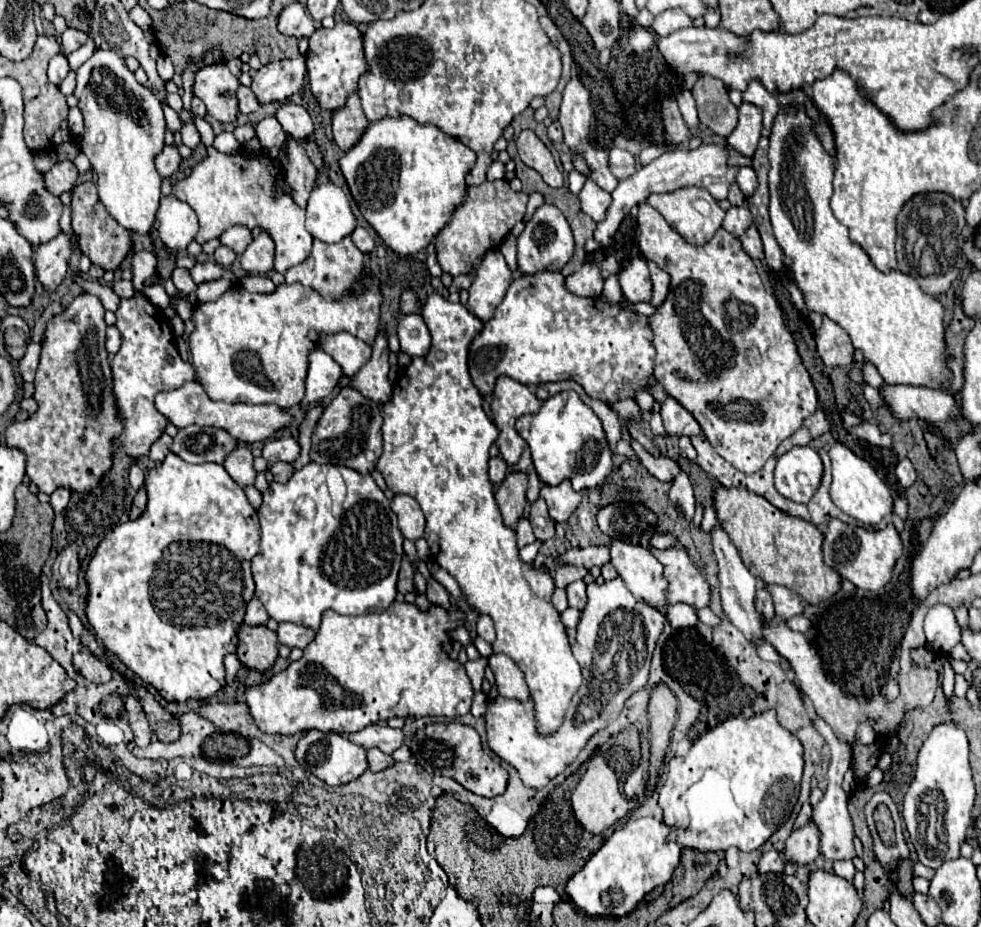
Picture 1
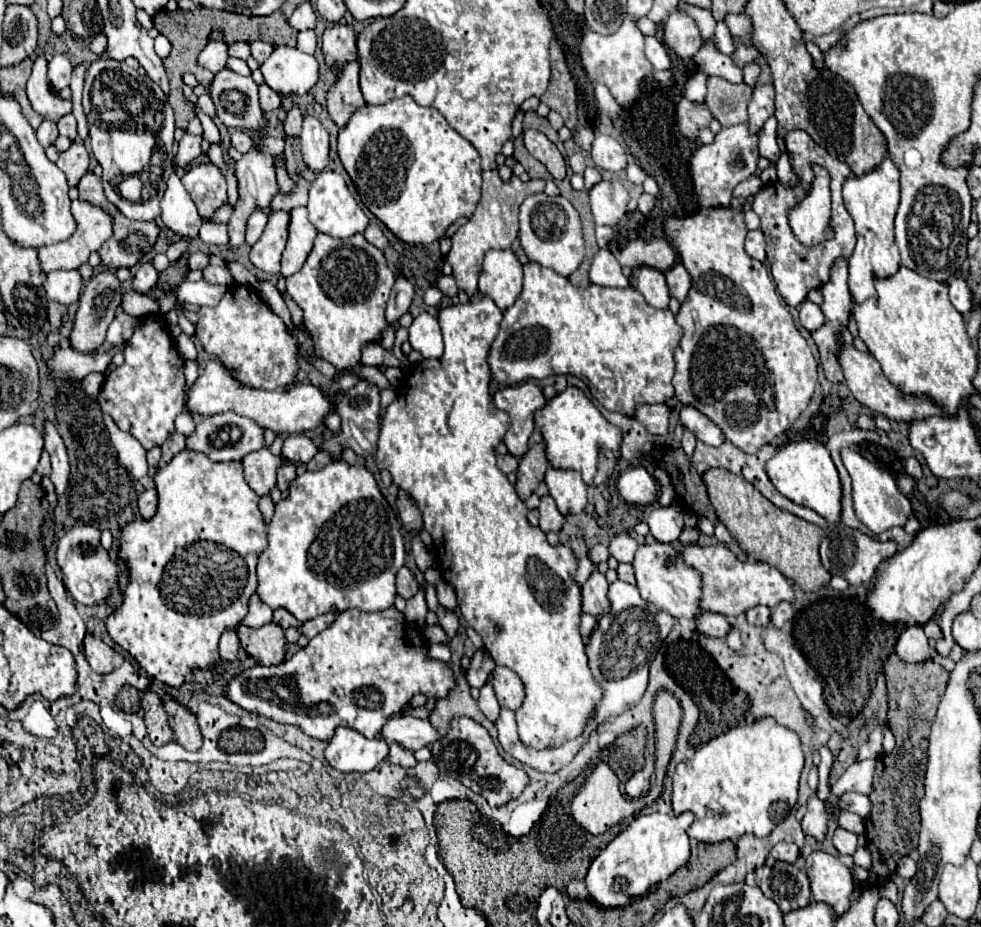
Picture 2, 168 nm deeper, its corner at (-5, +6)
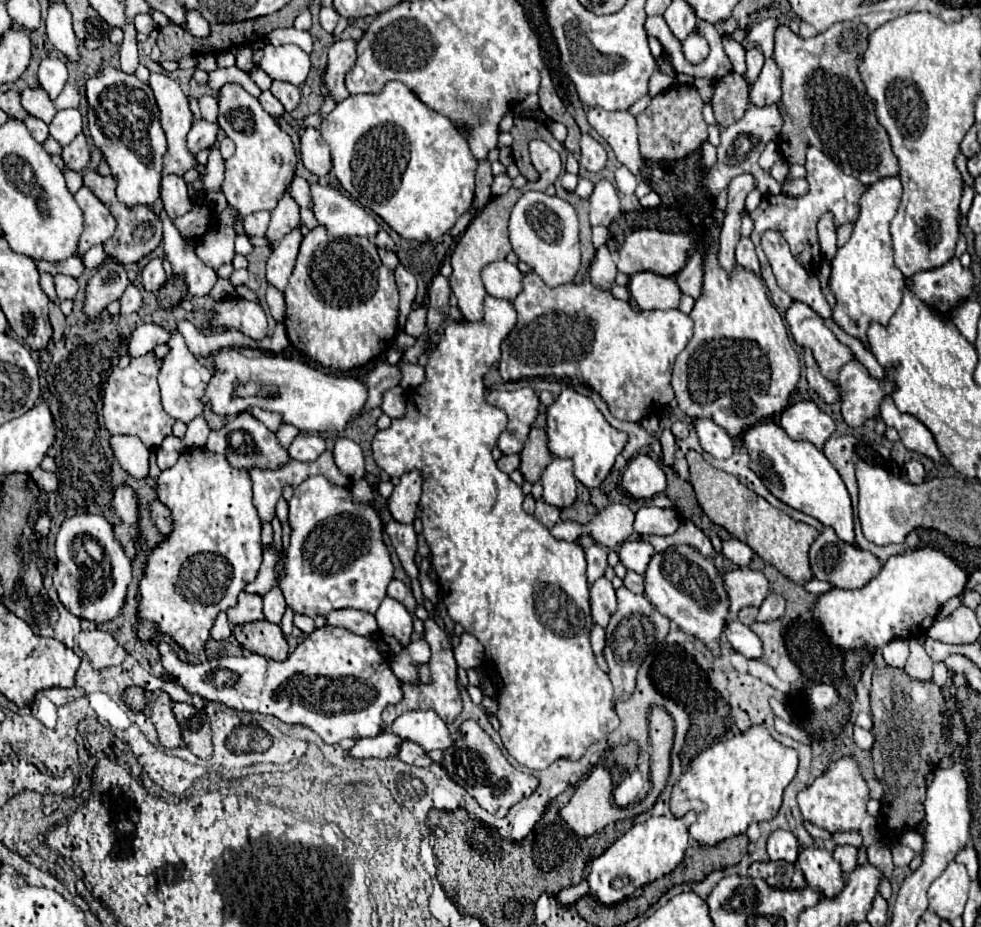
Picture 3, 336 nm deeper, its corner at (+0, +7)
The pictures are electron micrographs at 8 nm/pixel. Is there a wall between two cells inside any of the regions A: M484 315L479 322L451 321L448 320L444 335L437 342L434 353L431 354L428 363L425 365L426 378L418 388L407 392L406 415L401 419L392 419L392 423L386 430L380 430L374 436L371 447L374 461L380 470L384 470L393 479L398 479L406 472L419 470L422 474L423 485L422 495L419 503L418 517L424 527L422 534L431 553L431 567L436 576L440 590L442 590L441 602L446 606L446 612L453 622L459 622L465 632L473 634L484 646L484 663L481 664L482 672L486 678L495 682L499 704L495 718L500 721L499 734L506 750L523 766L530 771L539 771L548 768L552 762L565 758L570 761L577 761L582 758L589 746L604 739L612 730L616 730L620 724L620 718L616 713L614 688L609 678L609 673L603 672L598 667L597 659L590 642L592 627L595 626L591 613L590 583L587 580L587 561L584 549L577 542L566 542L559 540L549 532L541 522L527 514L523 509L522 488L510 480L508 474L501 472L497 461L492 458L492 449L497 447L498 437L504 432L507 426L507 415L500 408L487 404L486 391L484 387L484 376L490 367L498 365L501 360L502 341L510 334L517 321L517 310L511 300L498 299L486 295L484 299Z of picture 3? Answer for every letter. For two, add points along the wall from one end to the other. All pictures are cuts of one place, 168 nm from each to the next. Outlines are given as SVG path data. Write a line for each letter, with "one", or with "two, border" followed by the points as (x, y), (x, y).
A: one

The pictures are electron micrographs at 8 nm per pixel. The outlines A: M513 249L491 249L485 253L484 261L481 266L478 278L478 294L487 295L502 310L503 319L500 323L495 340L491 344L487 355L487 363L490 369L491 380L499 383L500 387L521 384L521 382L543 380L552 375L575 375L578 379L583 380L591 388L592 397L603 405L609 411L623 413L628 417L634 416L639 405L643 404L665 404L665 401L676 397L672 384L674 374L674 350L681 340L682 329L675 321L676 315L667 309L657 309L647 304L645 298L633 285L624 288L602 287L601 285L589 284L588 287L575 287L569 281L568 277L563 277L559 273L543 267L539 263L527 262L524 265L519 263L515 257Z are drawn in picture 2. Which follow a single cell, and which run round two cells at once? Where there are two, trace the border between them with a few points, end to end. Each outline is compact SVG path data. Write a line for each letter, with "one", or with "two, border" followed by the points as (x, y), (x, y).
A: two, border (523, 265), (520, 290), (514, 301), (502, 310)

